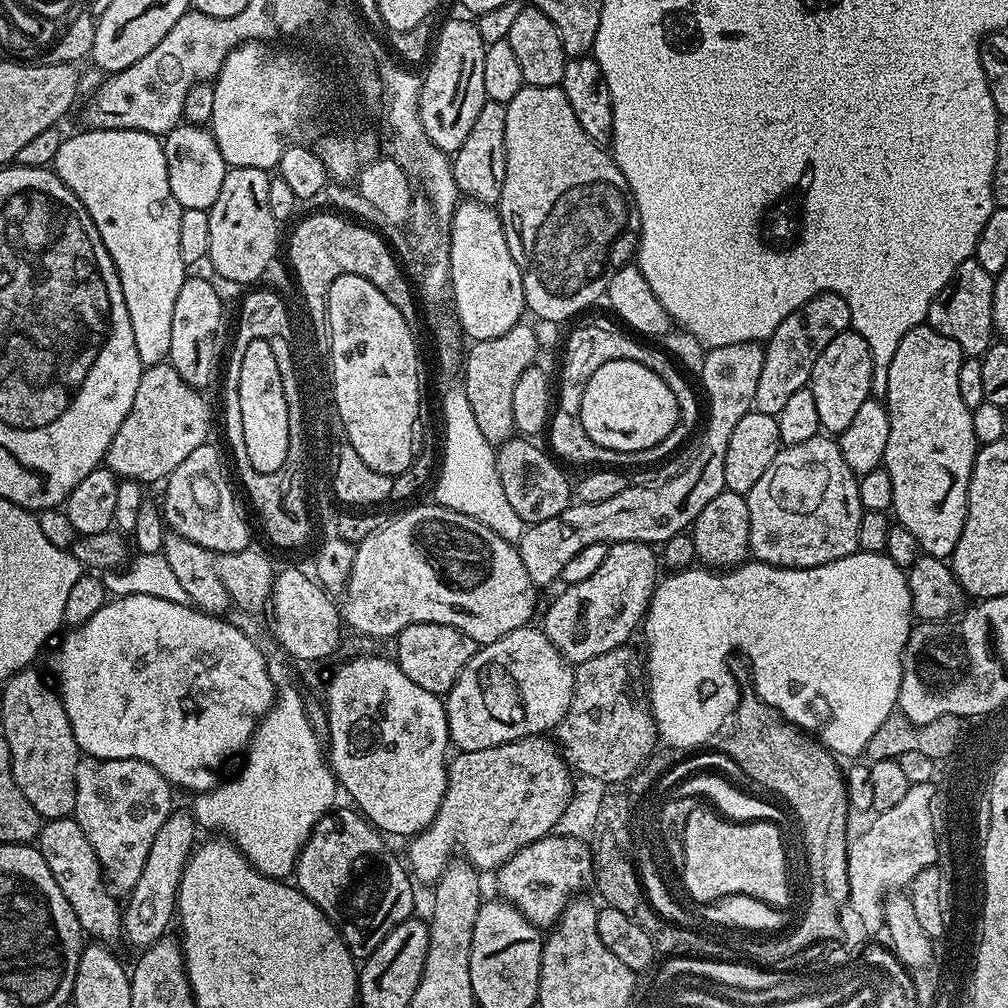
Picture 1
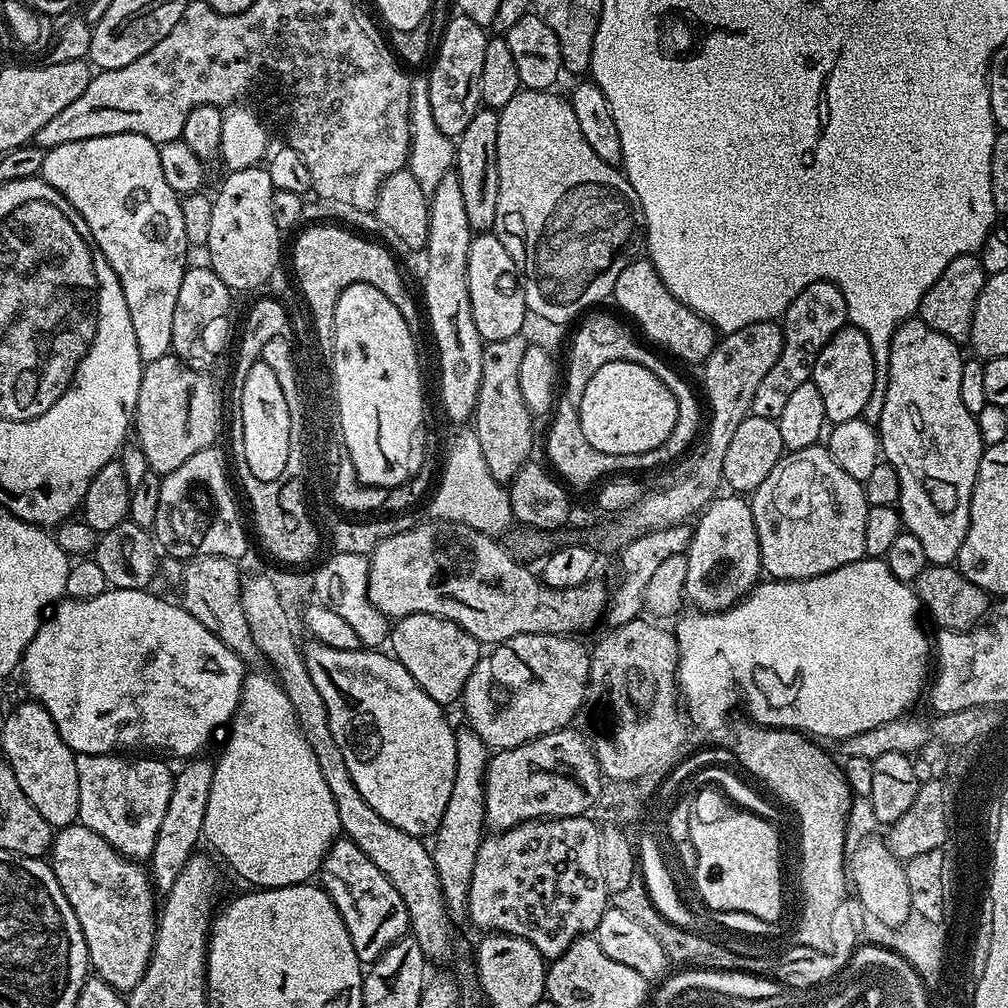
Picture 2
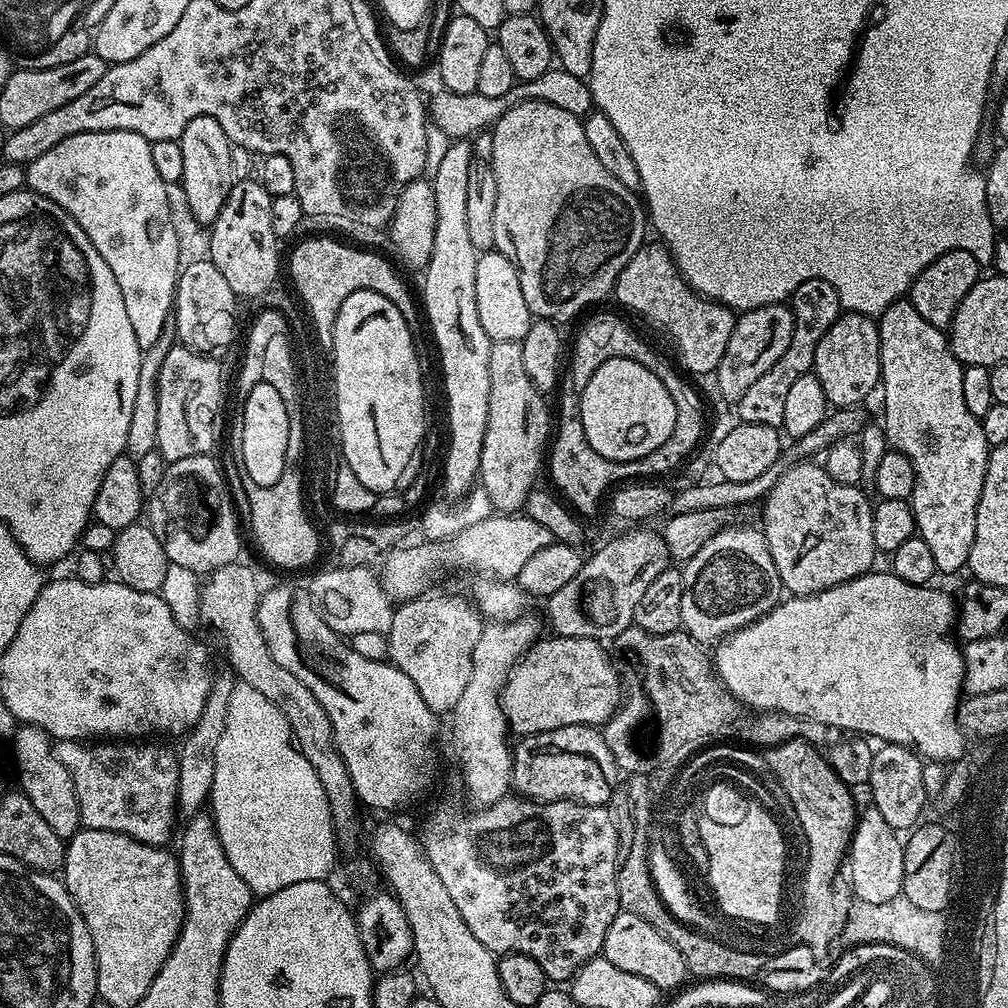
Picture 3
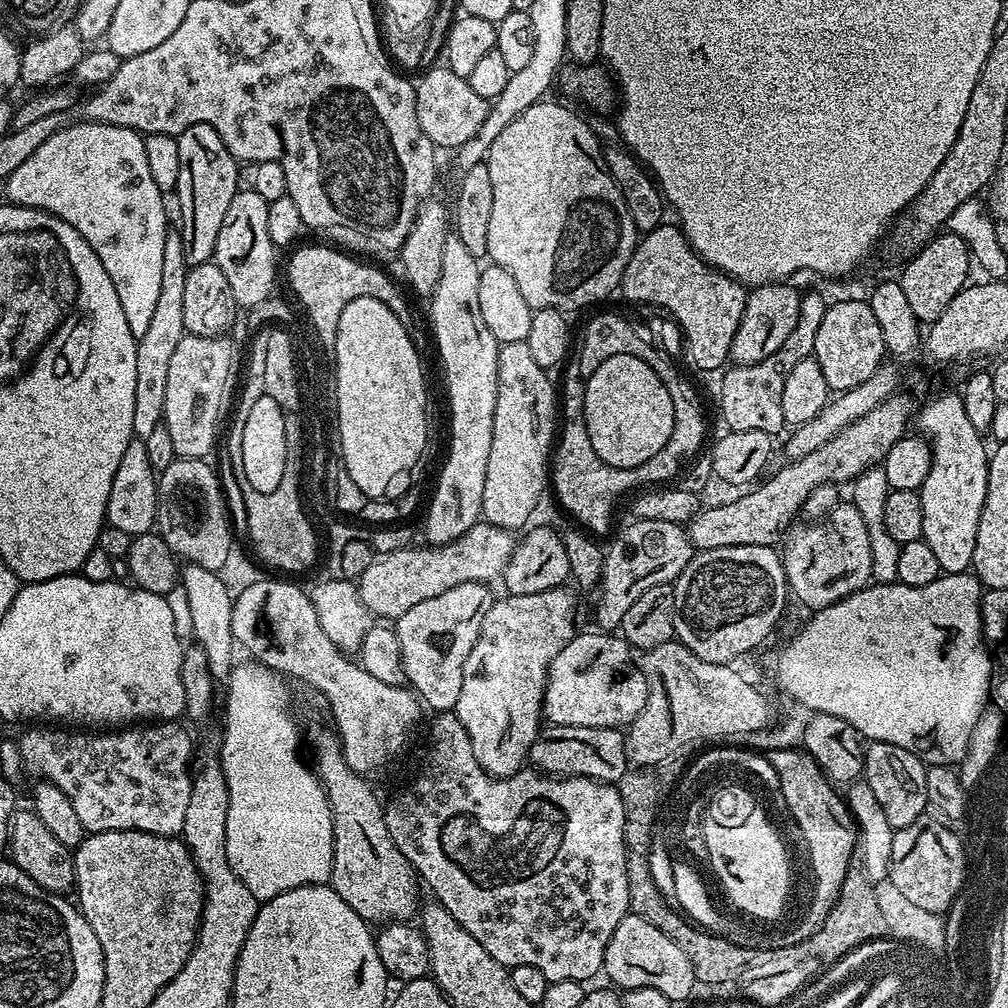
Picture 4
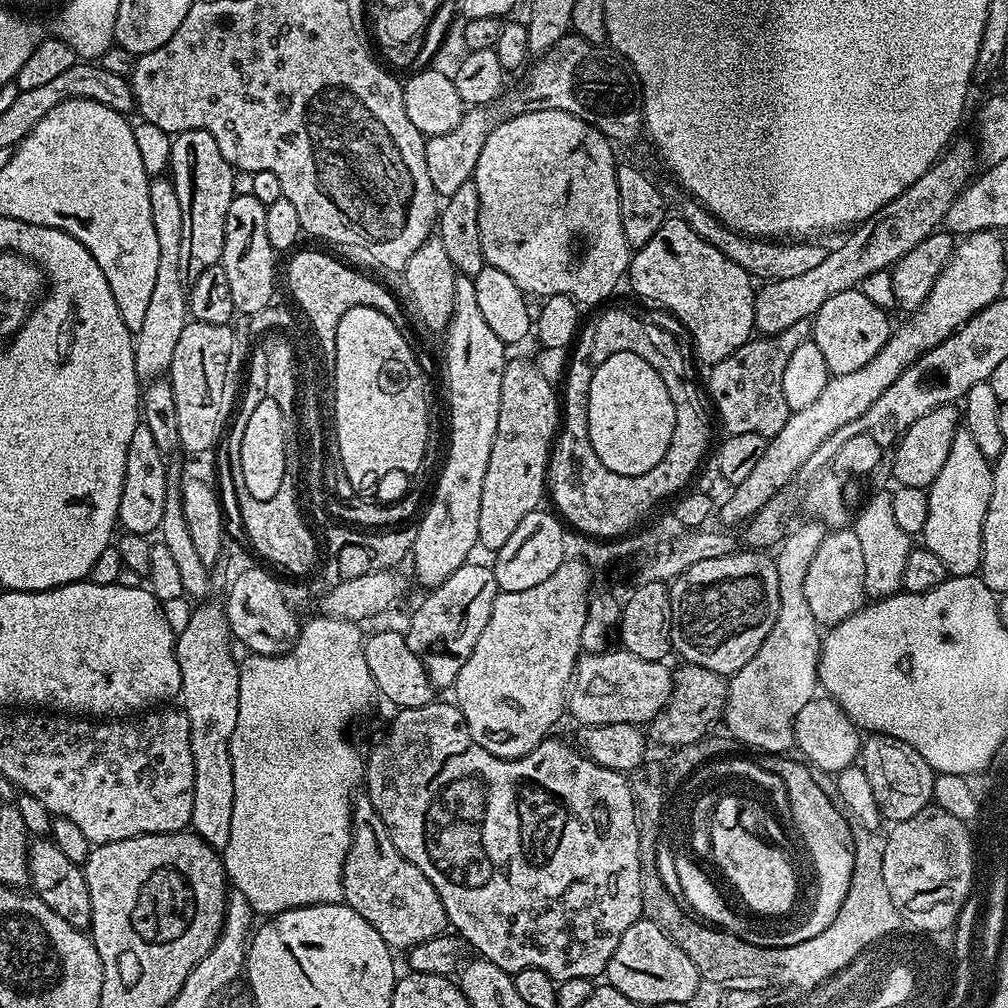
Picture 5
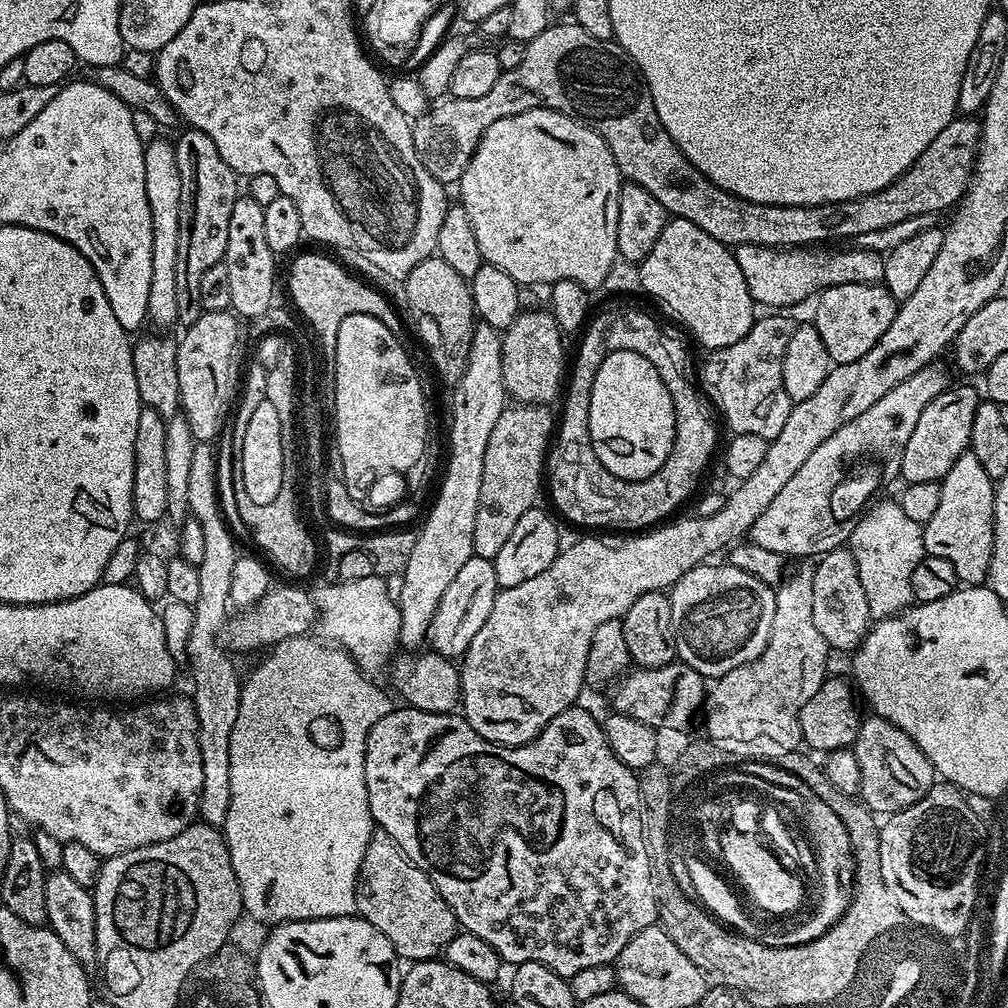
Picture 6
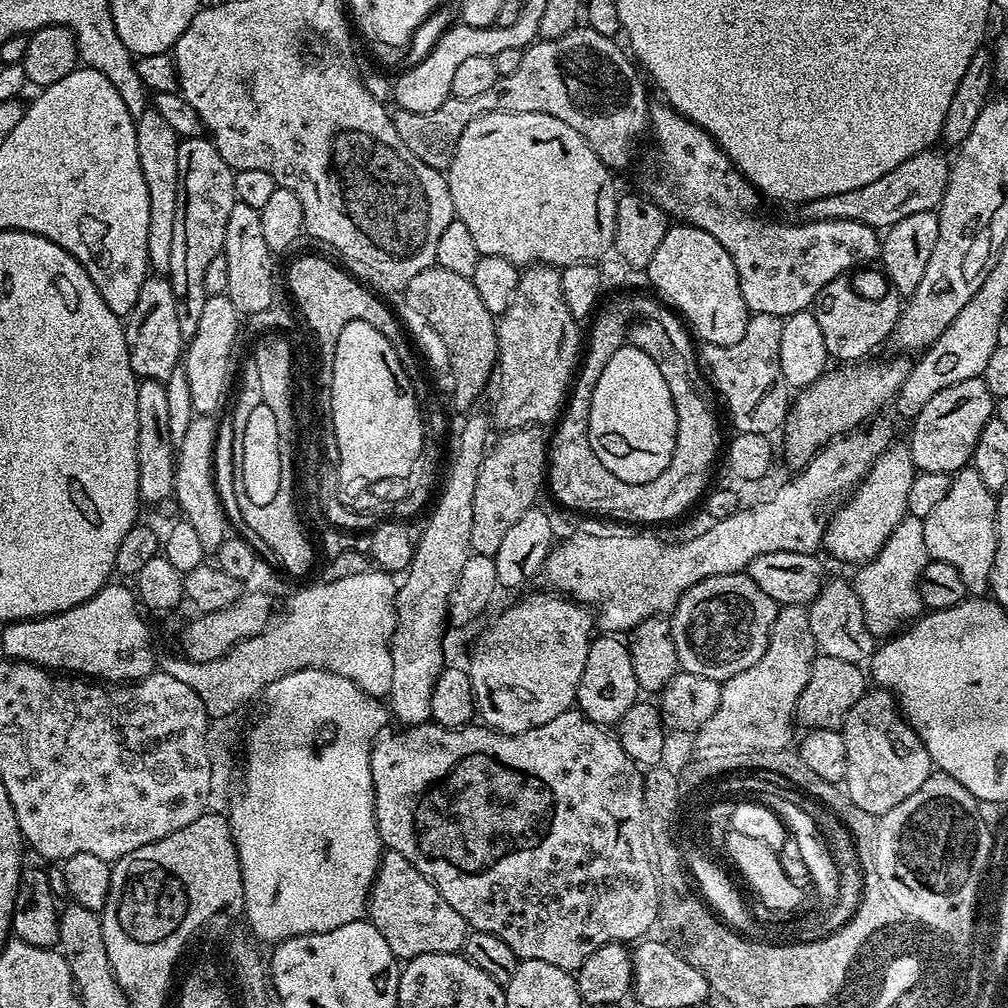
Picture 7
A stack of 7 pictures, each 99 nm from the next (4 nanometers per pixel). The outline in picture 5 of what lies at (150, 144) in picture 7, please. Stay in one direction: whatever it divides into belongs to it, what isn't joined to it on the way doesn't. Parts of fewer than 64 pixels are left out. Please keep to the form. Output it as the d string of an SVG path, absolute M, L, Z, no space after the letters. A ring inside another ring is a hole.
M155 177L149 181L150 206L154 230L158 237L158 278L154 282L154 295L142 321L142 330L134 333L134 370L141 385L163 377L171 369L178 337L190 322L188 288L182 270L182 206L179 205L176 187L167 177Z

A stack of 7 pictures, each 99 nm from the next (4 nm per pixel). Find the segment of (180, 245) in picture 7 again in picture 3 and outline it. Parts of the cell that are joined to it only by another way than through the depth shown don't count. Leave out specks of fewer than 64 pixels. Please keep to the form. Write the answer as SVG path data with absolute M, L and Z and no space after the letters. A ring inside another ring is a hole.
M199 116L186 126L186 130L180 136L182 146L182 178L186 192L186 199L190 206L190 212L203 226L210 226L218 218L226 198L230 194L234 183L232 176L232 152L234 146L226 138L226 130L214 122L209 116Z

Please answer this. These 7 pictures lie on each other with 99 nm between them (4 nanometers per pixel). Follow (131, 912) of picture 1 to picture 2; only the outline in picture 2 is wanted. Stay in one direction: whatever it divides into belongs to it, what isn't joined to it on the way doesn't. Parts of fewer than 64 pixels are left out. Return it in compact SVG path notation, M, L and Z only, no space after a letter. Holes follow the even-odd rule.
M192 758L173 775L170 802L166 805L166 814L162 817L162 826L158 826L158 838L154 842L154 850L146 861L148 875L152 878L152 887L157 893L167 894L178 882L178 874L182 874L182 866L190 862L197 851L196 843L201 843L204 835L204 819L206 818L206 802L210 802L210 782L214 778L215 763L210 759Z

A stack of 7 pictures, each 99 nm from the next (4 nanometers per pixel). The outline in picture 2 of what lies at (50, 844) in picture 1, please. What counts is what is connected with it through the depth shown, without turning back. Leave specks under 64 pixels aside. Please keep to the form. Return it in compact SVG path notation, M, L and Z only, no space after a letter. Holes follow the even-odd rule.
M68 824L52 837L50 863L70 910L82 926L91 971L115 992L127 994L146 974L158 923L157 893L143 863L129 860L85 824Z

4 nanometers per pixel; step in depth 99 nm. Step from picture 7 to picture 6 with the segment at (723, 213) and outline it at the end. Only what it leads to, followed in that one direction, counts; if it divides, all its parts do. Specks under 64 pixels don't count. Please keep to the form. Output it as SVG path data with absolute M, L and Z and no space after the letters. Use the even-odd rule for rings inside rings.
M737 244L734 251L736 261L742 270L742 278L746 278L746 286L750 290L753 301L757 305L765 304L768 310L788 310L791 304L800 304L807 296L815 297L826 288L839 284L878 284L884 279L884 256L870 249L844 246L841 252L822 252L803 248L767 248L757 244Z

